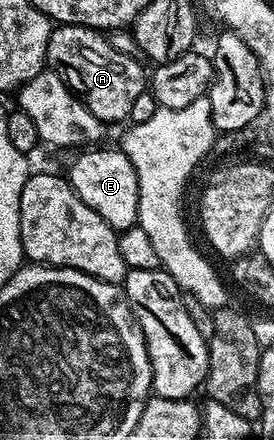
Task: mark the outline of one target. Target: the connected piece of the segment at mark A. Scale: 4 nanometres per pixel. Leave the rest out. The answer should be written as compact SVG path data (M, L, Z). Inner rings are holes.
M59 24L52 27L49 34L46 63L50 71L60 73L79 101L107 126L118 120L126 121L137 94L148 87L148 73L143 73L139 62L134 56L113 50L107 39L93 28L83 28L80 24Z

